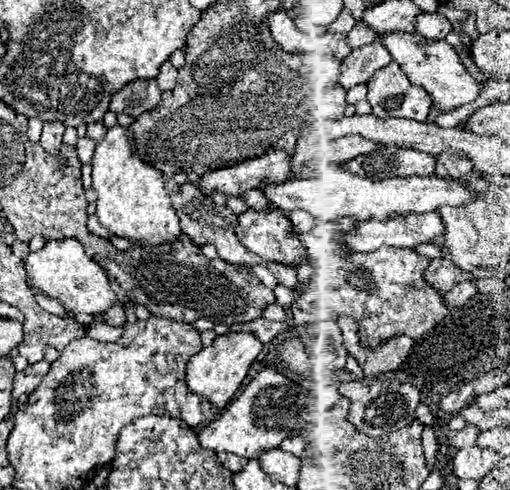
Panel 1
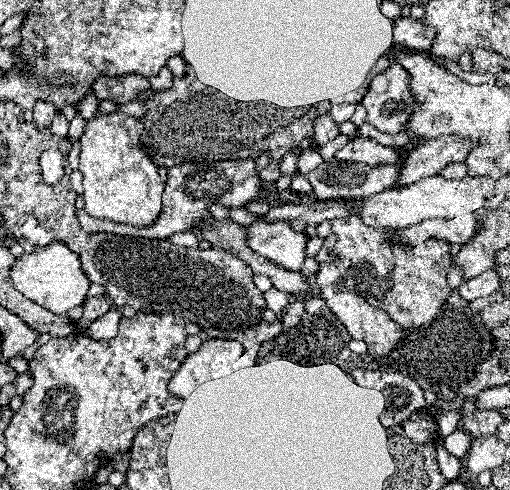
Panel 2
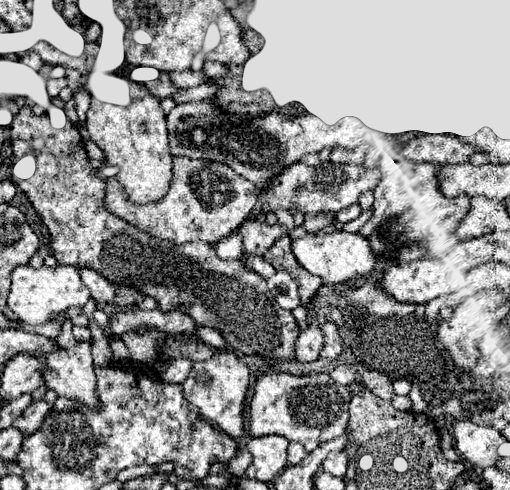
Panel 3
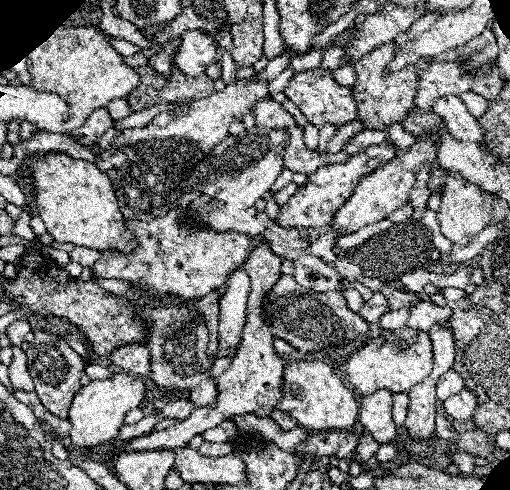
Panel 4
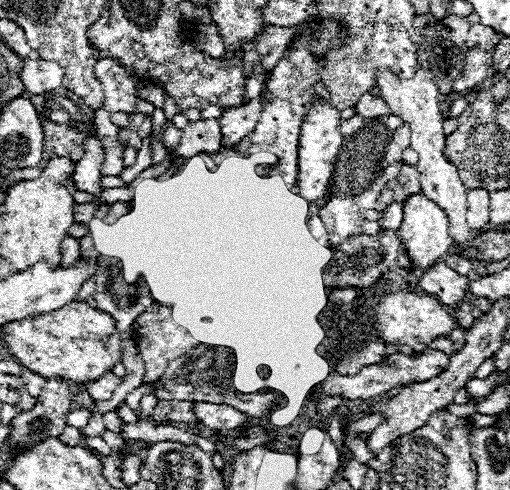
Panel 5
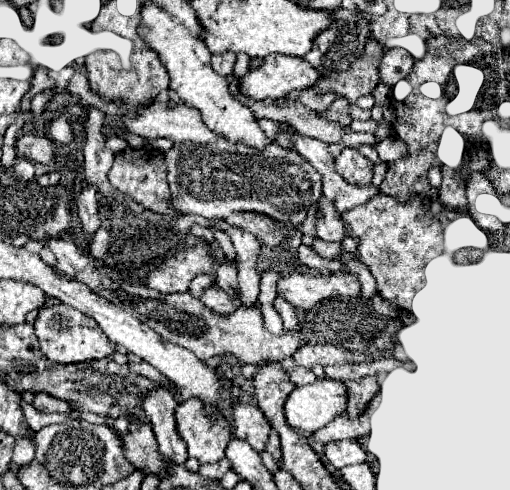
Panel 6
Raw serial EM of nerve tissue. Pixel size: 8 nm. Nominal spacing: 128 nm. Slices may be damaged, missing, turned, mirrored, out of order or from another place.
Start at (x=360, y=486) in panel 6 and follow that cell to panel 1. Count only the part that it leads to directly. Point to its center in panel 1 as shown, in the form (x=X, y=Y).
(x=280, y=466)

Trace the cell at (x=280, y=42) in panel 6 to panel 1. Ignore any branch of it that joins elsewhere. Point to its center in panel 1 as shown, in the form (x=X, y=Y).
(x=74, y=39)

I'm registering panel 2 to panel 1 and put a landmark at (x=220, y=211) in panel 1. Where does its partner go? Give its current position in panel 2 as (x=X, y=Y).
(x=211, y=210)

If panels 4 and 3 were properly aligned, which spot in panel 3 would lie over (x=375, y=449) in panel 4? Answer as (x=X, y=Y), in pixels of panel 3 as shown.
(x=242, y=475)

